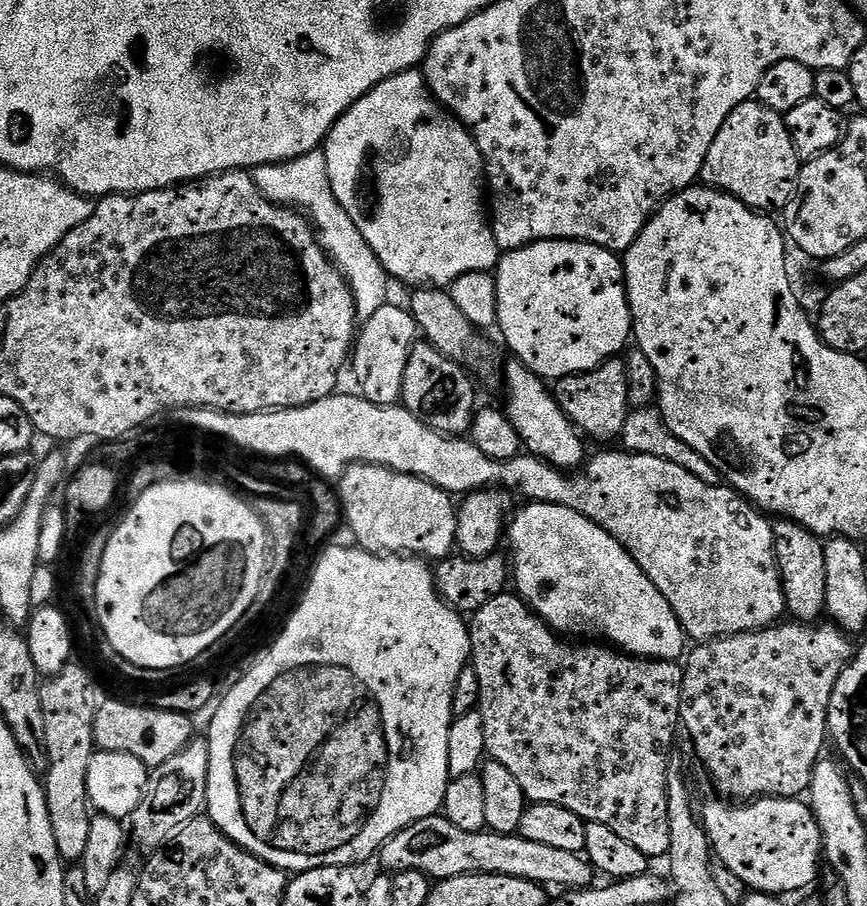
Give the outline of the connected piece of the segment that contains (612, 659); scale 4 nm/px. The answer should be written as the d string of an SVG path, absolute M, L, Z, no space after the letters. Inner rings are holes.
M505 590L498 598L490 598L486 606L471 613L468 637L472 643L470 667L478 674L480 702L478 711L482 714L482 726L486 734L485 753L497 760L522 786L525 801L550 806L566 806L574 810L589 824L601 824L614 830L630 846L642 850L649 858L667 857L670 850L670 820L666 810L666 782L668 781L668 747L672 744L672 731L680 724L680 699L682 698L683 667L675 660L650 660L643 656L630 656L615 647L600 642L569 642L553 632L519 596Z

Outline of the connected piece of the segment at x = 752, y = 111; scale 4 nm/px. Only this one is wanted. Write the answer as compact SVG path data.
M753 98L742 102L742 106L735 108L730 118L722 122L722 130L718 130L718 138L714 138L710 154L706 154L700 180L707 187L738 198L747 208L776 214L792 200L801 167L802 161L794 150L784 116Z

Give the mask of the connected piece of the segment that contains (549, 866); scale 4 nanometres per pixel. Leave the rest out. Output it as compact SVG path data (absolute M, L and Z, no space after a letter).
M442 814L422 818L391 836L378 851L378 861L385 873L421 872L433 881L449 880L459 876L509 876L522 878L549 889L571 890L587 888L593 883L594 869L581 853L557 850L539 842L530 842L519 834L506 832L471 832L458 830Z

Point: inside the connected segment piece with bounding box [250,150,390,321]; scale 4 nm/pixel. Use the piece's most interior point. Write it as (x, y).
(303, 183)

